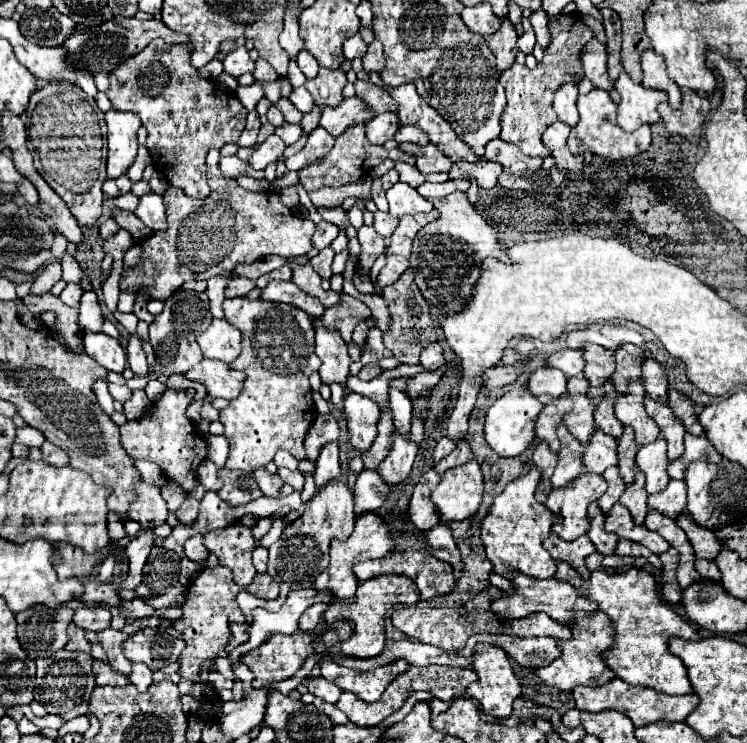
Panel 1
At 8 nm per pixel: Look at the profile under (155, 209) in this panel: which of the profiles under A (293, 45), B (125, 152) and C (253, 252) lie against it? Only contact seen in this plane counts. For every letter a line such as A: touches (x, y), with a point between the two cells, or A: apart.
A: apart
B: apart
C: touches (166, 217)

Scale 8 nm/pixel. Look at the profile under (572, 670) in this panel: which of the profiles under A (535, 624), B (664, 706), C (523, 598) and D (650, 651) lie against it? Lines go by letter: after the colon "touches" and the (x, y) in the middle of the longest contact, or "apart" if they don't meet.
A: touches (569, 639)
B: touches (594, 686)
C: touches (584, 613)
D: touches (612, 644)

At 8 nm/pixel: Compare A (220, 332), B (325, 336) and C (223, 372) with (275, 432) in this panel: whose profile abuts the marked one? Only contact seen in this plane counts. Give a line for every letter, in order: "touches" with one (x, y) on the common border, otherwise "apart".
A: touches (240, 335)
B: touches (314, 344)
C: touches (243, 383)

